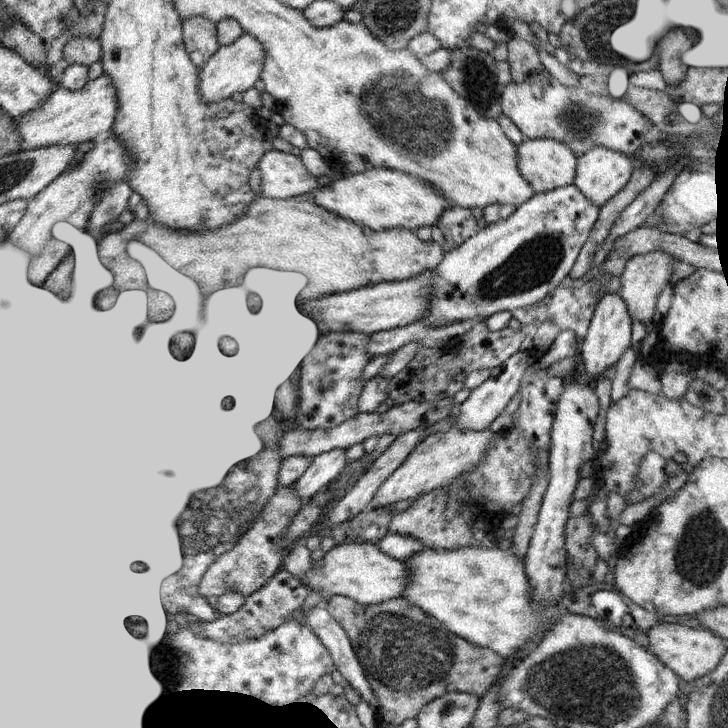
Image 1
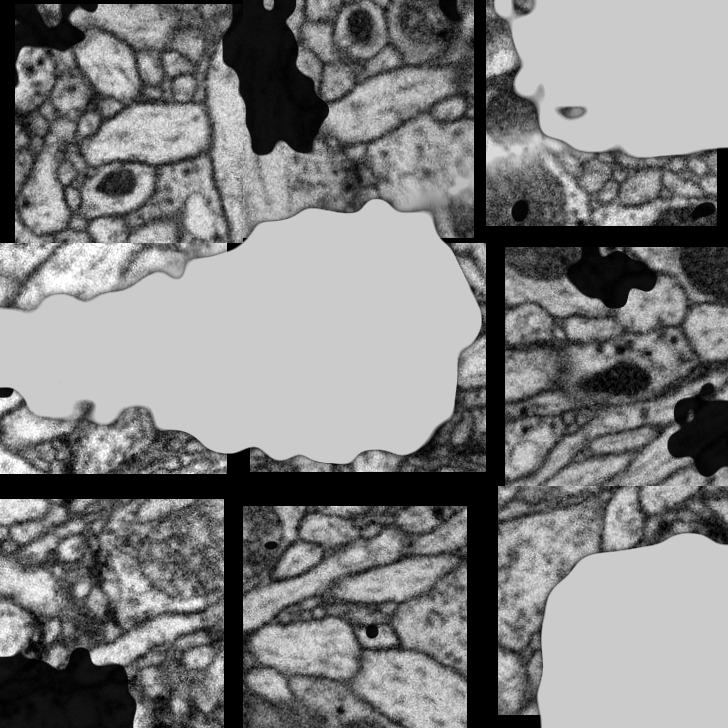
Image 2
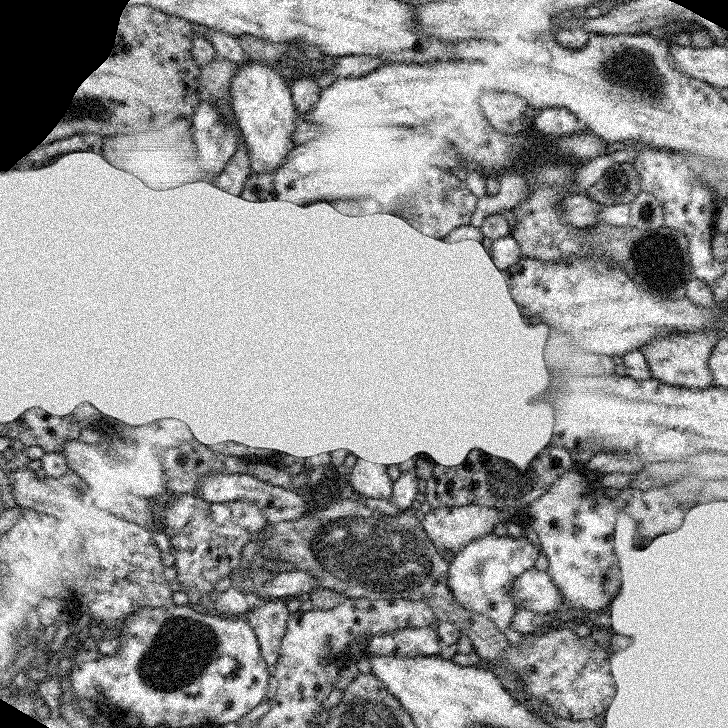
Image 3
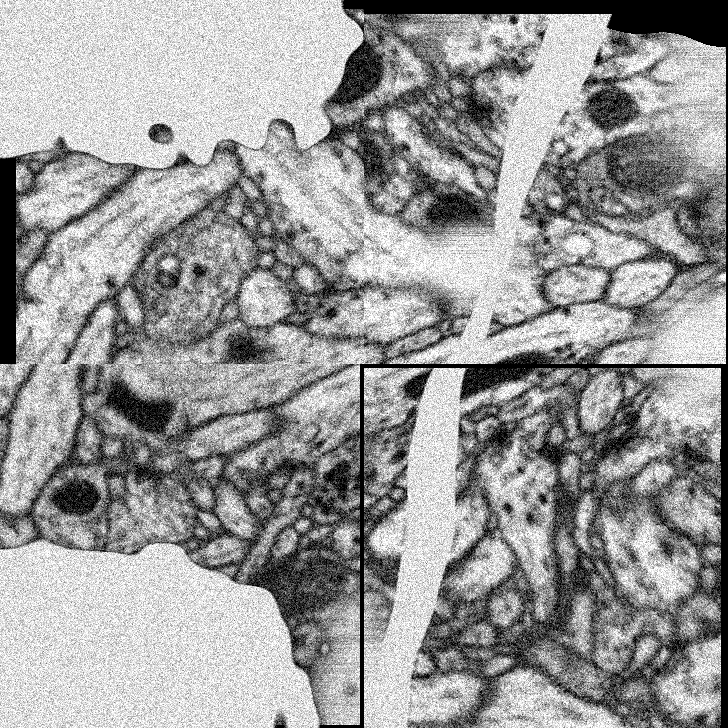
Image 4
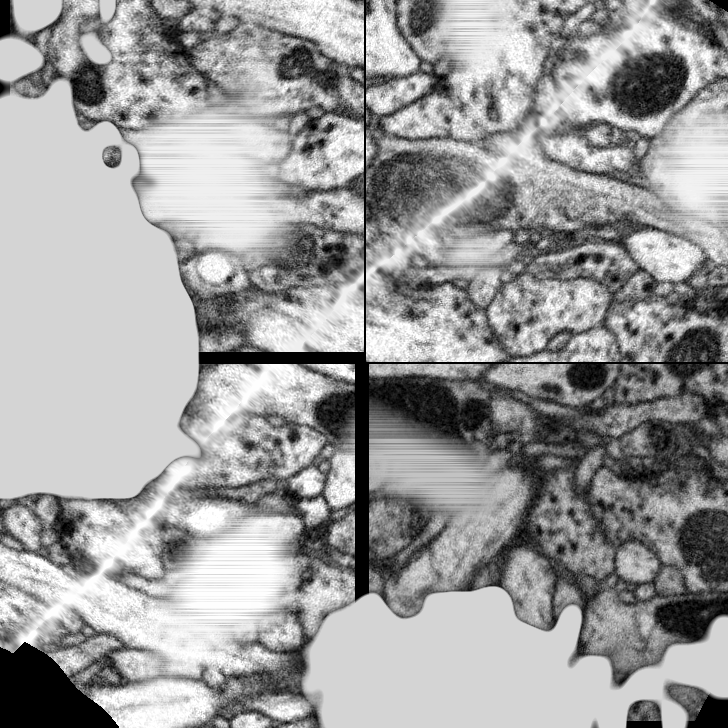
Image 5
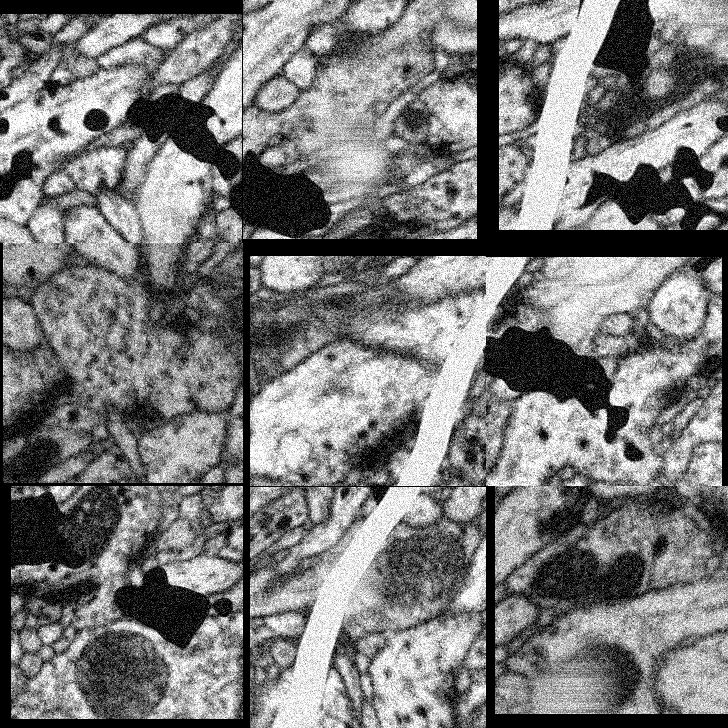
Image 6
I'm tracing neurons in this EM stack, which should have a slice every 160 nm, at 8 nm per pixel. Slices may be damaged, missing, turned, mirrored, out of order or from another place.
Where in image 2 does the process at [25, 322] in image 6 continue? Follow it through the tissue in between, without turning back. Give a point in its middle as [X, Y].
[42, 205]

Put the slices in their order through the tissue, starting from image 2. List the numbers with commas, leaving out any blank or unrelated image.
2, 1, 4, 3, 5, 6

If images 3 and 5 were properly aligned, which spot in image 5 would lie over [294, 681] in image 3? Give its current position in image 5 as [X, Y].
[508, 57]

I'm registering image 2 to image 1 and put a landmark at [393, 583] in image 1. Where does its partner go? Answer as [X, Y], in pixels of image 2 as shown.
[374, 681]

